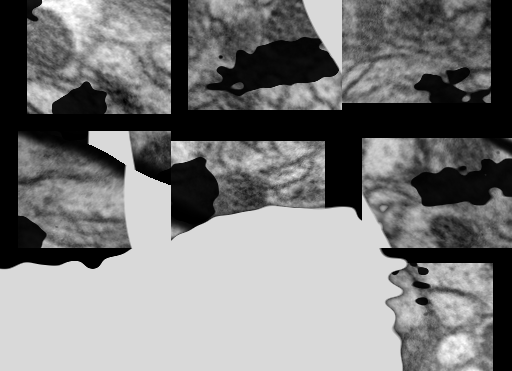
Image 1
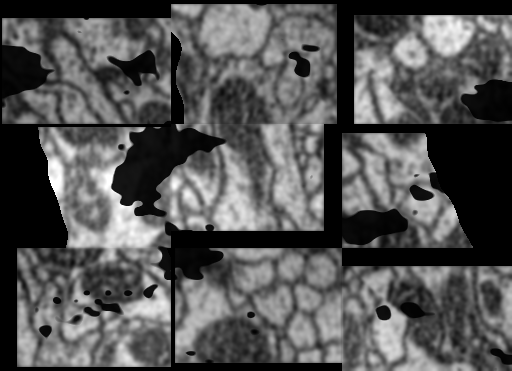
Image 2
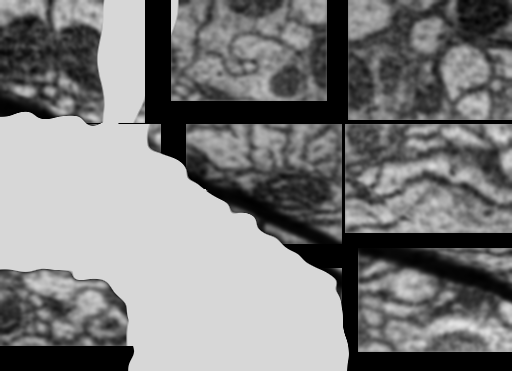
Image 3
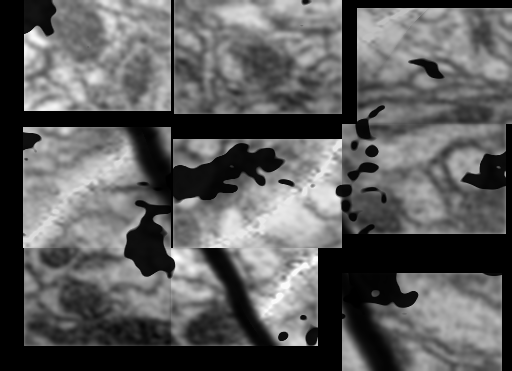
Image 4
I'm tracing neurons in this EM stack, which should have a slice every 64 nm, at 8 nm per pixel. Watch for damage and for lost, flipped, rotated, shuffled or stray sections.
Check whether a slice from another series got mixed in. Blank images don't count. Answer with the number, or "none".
none

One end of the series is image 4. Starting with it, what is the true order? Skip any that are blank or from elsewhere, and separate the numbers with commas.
4, 3, 1, 2

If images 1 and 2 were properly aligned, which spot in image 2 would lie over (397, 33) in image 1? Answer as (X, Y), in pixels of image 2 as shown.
(511, 70)

